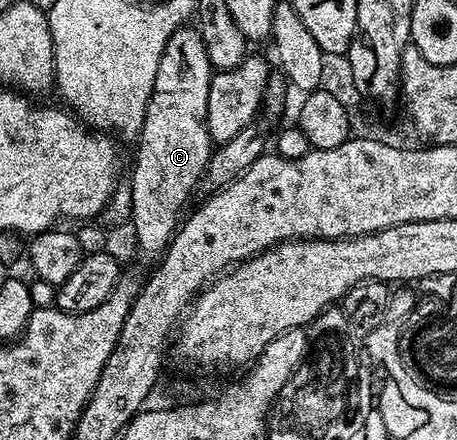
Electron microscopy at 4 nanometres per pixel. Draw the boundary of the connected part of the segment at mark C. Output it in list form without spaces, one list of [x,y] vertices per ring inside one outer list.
[[[195,27],[176,29],[170,42],[166,42],[166,50],[162,50],[158,74],[154,74],[154,90],[134,144],[136,165],[130,181],[130,225],[136,231],[137,246],[153,258],[159,257],[175,236],[189,207],[188,199],[203,181],[204,169],[214,151],[212,135],[206,126],[206,94],[210,94],[213,75],[206,46],[202,46]]]

